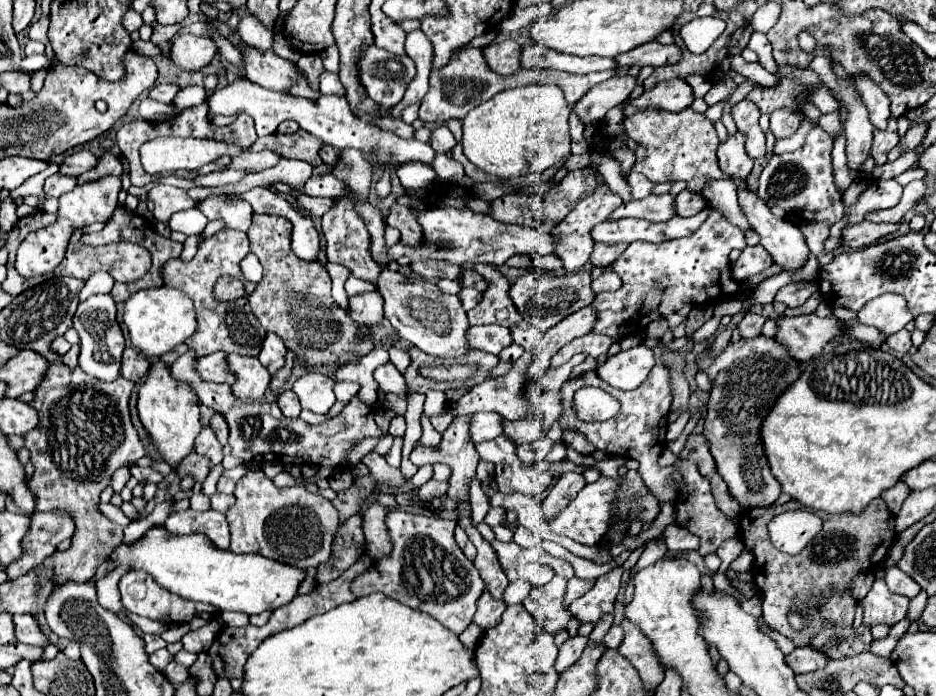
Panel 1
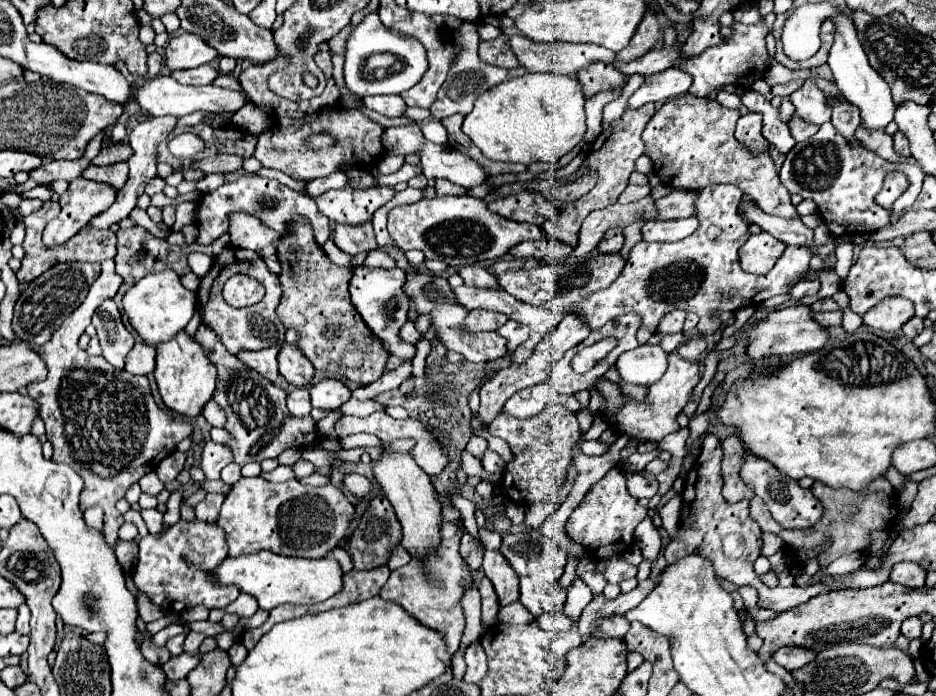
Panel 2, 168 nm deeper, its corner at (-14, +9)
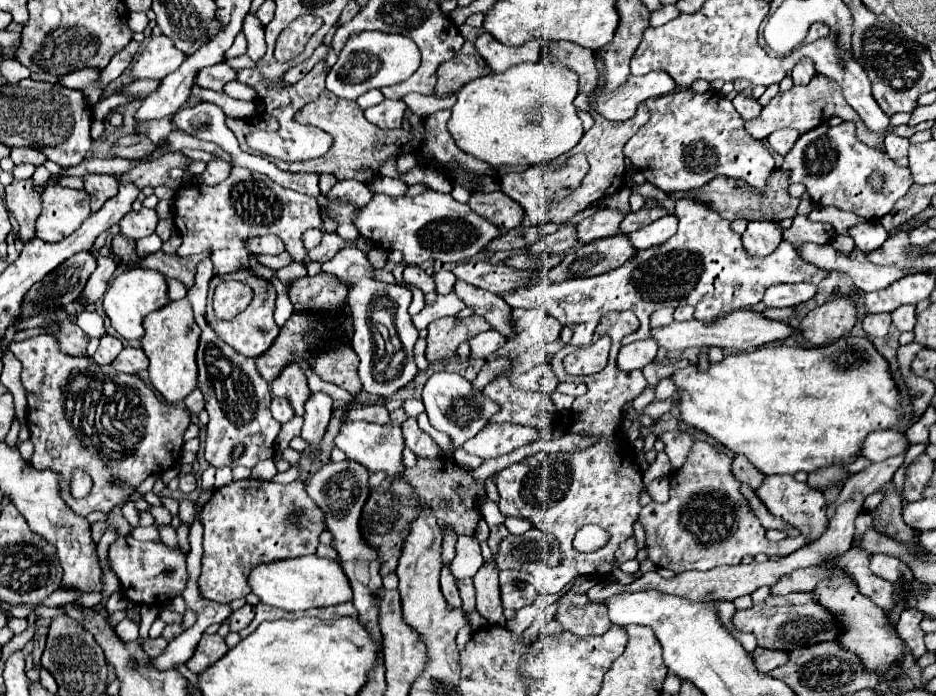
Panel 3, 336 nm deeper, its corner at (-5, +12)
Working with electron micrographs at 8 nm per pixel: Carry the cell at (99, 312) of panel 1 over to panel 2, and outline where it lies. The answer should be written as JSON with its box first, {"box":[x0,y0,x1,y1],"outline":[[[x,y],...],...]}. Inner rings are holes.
{"box":[93,299,133,369],"outline":[[[113,299],[103,301],[103,305],[93,313],[93,325],[103,347],[103,357],[115,367],[123,369],[125,357],[133,347],[133,335],[123,327],[119,309]]]}

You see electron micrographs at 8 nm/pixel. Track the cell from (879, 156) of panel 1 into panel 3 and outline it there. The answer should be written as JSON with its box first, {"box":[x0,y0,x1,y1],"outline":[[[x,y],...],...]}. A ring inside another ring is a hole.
{"box":[886,134,908,166],"outline":[[[896,134],[886,136],[886,154],[898,164],[908,166],[908,138],[900,138]]]}

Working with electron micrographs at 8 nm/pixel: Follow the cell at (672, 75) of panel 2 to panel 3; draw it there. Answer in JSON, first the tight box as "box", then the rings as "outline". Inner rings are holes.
{"box":[596,70,674,120],"outline":[[[656,70],[644,76],[630,76],[626,86],[614,90],[610,98],[602,98],[602,102],[596,102],[596,112],[602,114],[608,120],[628,120],[636,114],[636,108],[640,102],[664,96],[674,90],[674,80],[670,74]]]}

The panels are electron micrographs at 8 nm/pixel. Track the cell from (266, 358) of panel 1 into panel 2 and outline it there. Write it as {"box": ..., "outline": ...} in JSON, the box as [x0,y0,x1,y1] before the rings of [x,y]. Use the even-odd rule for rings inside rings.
{"box":[279,343,315,387],"outline":[[[285,343],[279,351],[279,373],[285,377],[287,383],[295,387],[307,387],[311,385],[315,369],[297,347]]]}

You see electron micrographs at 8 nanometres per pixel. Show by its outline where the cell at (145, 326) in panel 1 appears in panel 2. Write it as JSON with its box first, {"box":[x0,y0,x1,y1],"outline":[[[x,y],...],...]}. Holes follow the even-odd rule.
{"box":[123,269,195,345],"outline":[[[169,269],[149,273],[147,277],[131,285],[123,295],[123,311],[127,313],[131,327],[147,345],[159,345],[175,337],[181,329],[185,329],[185,325],[193,317],[193,309],[195,309],[195,293],[187,291],[181,285],[179,275],[175,275]]]}

